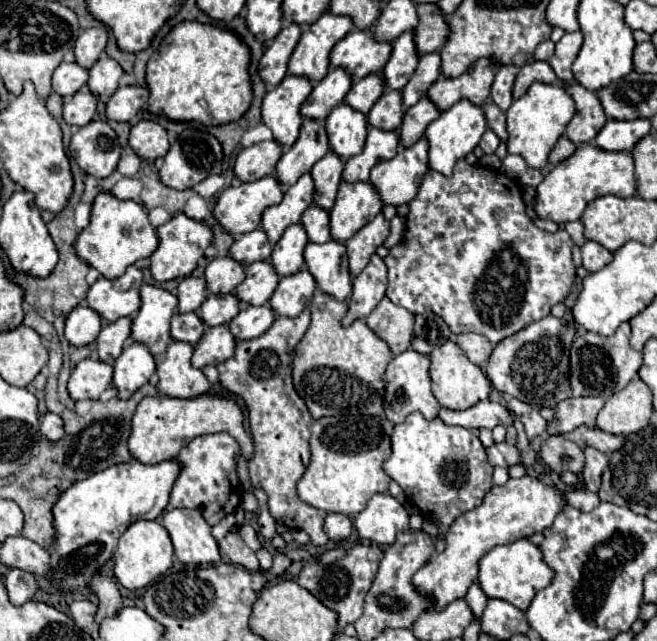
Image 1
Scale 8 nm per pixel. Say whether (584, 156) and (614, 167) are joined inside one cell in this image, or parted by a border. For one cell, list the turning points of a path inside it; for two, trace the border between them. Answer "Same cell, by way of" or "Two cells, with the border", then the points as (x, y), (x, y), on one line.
Same cell, by way of (590, 170)

